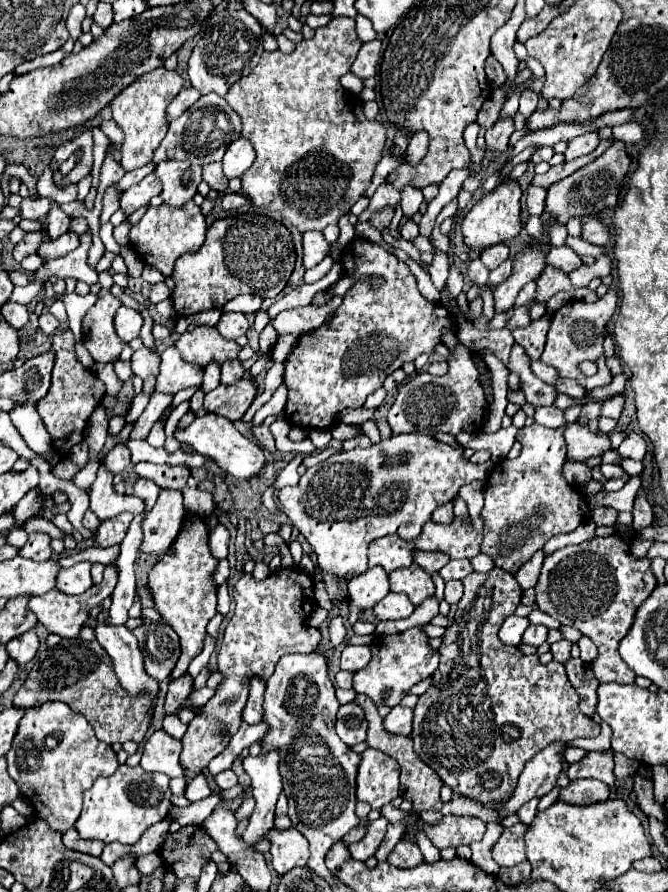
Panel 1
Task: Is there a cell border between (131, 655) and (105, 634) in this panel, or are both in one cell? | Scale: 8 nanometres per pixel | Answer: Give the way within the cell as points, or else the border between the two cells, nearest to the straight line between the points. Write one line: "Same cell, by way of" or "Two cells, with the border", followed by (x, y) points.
Same cell, by way of (121, 652), (112, 640)

